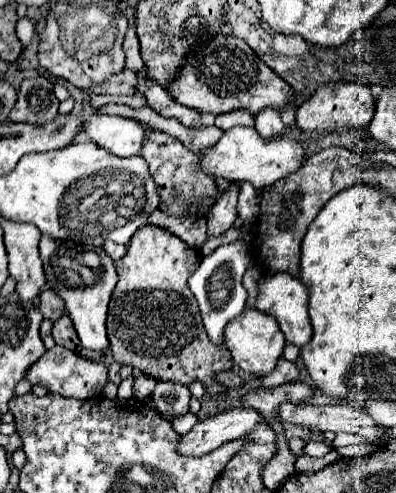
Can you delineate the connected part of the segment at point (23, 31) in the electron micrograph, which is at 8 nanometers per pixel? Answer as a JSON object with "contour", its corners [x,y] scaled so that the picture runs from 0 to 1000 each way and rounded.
{"contour":[[[63,32],[63,37],[48,37],[43,41],[43,77],[53,81],[53,89],[68,97],[78,89],[88,73],[88,57],[83,57],[83,45]]]}

